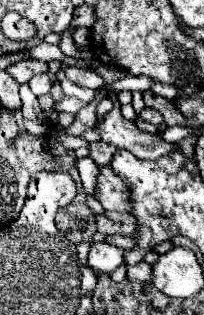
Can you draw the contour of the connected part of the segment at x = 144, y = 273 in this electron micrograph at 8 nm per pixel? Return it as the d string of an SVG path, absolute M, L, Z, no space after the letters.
M138 262L136 266L128 266L128 280L138 280L138 282L150 282L152 280L152 266L146 262Z

